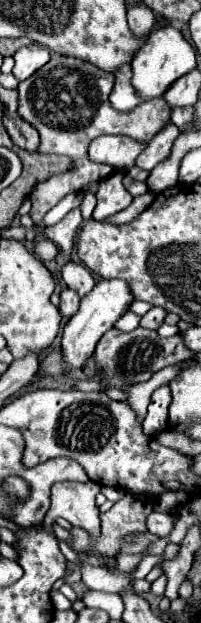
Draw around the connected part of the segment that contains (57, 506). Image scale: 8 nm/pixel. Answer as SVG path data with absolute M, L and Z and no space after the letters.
M56 483L52 487L52 507L43 519L44 528L49 532L53 522L61 517L74 527L88 529L92 541L96 541L96 537L100 537L100 513L95 503L98 493L100 485Z

